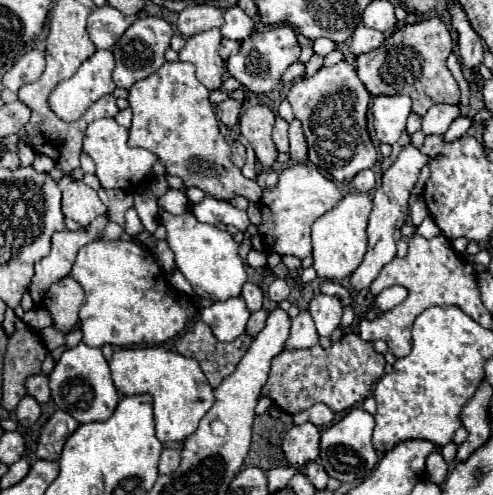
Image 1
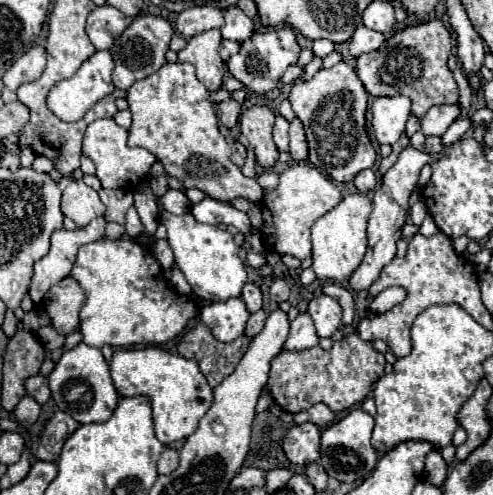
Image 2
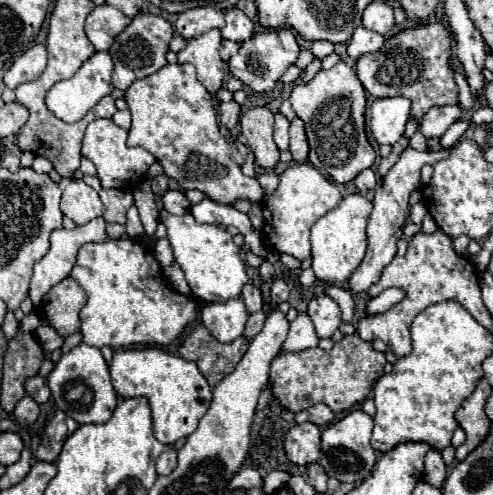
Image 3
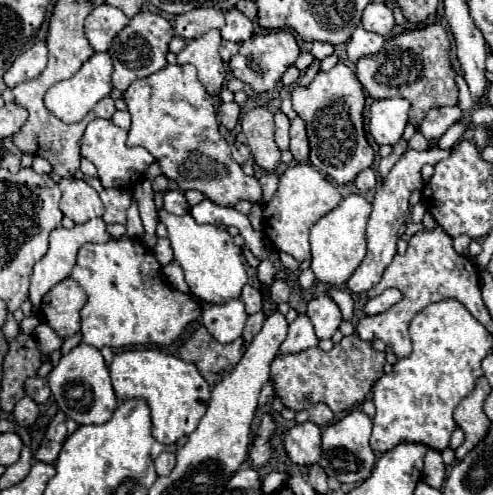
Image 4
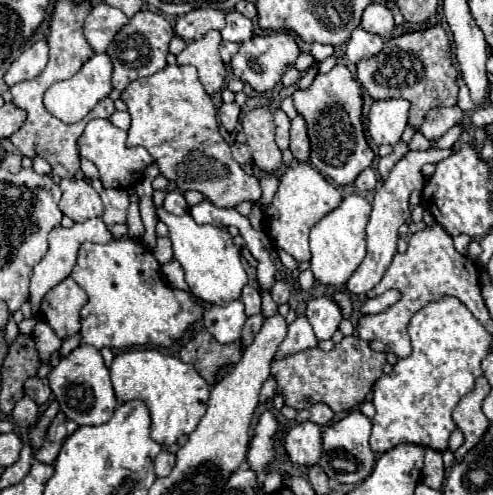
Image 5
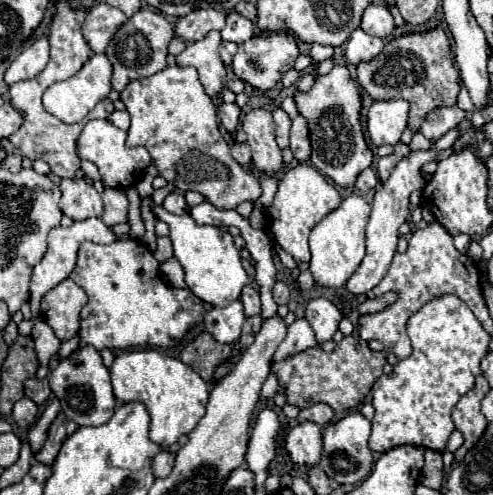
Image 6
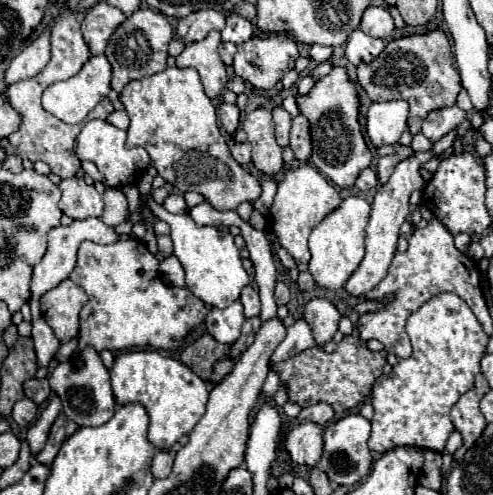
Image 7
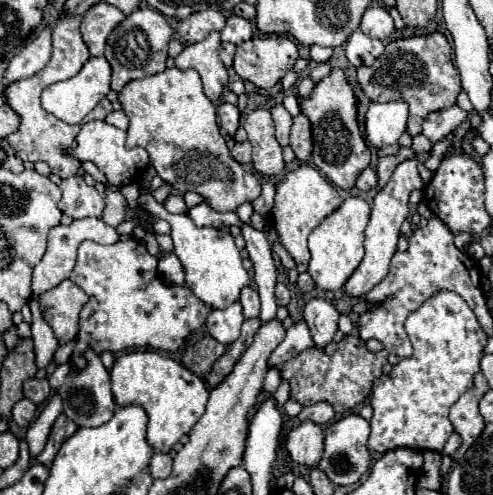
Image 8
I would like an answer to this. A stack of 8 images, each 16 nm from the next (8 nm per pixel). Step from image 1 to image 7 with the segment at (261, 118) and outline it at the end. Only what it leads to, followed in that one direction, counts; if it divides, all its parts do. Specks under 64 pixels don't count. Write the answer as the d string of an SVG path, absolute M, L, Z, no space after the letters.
M264 108L252 110L244 116L242 128L248 134L248 142L252 144L252 164L266 176L274 176L282 172L282 148L274 138L274 122L272 114Z

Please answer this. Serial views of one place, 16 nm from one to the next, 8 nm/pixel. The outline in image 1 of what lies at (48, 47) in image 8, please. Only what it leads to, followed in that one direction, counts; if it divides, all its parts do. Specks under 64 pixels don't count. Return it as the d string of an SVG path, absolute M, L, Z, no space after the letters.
M34 48L30 52L26 52L6 74L4 74L4 86L12 92L18 92L20 86L28 84L28 82L34 82L42 76L44 72L44 66L46 66L46 60L44 60L44 52Z

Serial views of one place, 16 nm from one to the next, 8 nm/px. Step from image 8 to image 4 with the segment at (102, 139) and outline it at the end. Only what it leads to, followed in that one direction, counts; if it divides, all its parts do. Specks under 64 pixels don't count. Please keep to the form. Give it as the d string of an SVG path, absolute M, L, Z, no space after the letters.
M92 120L86 126L86 132L80 140L80 156L94 162L104 188L120 188L120 190L136 188L136 184L144 180L146 168L154 162L154 158L146 148L128 148L126 130L114 126L112 120Z

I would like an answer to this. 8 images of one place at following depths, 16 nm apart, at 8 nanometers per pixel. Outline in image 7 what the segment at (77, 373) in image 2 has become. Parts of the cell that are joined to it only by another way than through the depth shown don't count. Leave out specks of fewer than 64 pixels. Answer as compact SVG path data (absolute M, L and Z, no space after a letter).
M86 348L82 352L82 358L84 358L82 368L70 366L70 360L58 364L58 368L48 378L50 388L62 398L64 414L72 422L76 422L78 426L102 426L104 422L108 422L114 416L114 410L116 410L116 400L114 400L112 386L110 386L110 374L104 368L104 364L94 348Z

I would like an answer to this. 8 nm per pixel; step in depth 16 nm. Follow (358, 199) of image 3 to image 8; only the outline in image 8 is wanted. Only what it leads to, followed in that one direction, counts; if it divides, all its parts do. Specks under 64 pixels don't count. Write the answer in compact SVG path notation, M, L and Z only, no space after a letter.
M350 196L318 228L312 230L308 238L308 248L312 254L308 274L316 282L316 288L338 290L346 284L350 274L358 268L360 260L364 258L364 230L368 226L368 220L370 220L370 206L362 198Z

